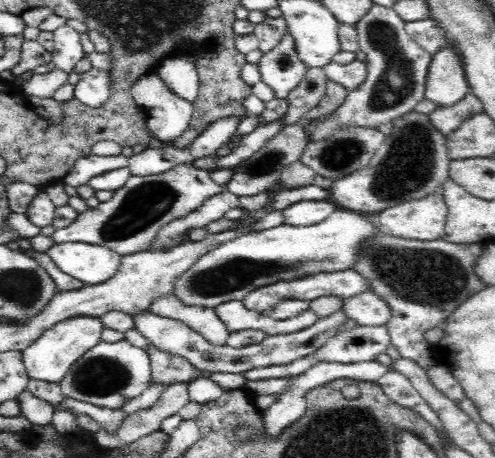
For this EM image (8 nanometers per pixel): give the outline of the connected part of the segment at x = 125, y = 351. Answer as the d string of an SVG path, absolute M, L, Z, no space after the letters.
M130 341L104 342L92 346L70 367L59 382L65 396L112 410L141 395L151 383L151 366L145 349L136 348Z

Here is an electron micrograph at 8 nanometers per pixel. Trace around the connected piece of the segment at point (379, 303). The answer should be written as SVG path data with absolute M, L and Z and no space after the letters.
M372 291L342 299L340 311L362 326L384 325L392 316L390 305Z

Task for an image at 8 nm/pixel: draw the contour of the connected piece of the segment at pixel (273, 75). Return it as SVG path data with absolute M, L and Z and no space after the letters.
M288 32L271 51L263 53L257 65L262 82L274 90L278 100L286 99L308 70L297 58L294 41Z

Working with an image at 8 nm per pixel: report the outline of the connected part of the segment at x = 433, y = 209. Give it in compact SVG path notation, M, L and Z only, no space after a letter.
M441 189L428 196L386 208L374 220L383 234L406 240L440 239L447 222L448 208Z

